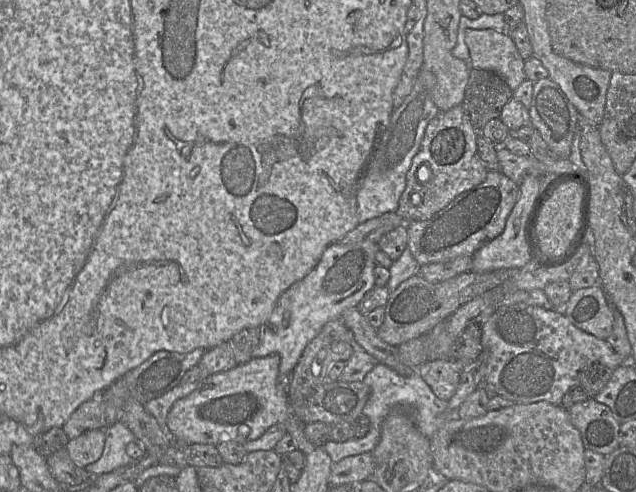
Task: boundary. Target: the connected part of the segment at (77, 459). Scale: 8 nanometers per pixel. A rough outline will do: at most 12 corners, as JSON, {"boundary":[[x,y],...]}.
{"boundary":[[104,429],[89,430],[69,440],[66,450],[84,468],[99,460]]}

